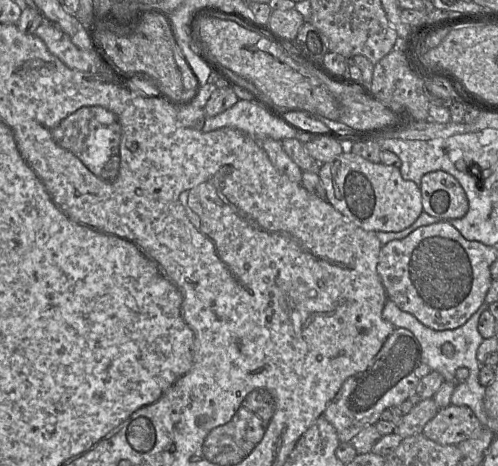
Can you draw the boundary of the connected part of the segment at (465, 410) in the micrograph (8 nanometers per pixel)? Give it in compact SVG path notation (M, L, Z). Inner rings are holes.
M448 405L427 422L424 435L441 445L459 445L482 428L482 423L468 406Z

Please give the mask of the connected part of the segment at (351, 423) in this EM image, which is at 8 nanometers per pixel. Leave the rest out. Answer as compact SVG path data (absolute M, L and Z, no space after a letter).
M395 328L369 366L346 379L323 413L336 429L339 441L350 442L361 430L375 425L384 410L399 407L412 397L420 381L418 368L421 362L422 351L414 334L405 328Z

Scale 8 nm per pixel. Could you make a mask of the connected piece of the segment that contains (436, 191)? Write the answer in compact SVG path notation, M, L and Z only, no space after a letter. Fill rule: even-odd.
M434 171L425 174L419 185L423 211L442 221L464 217L469 210L467 195L451 174Z

